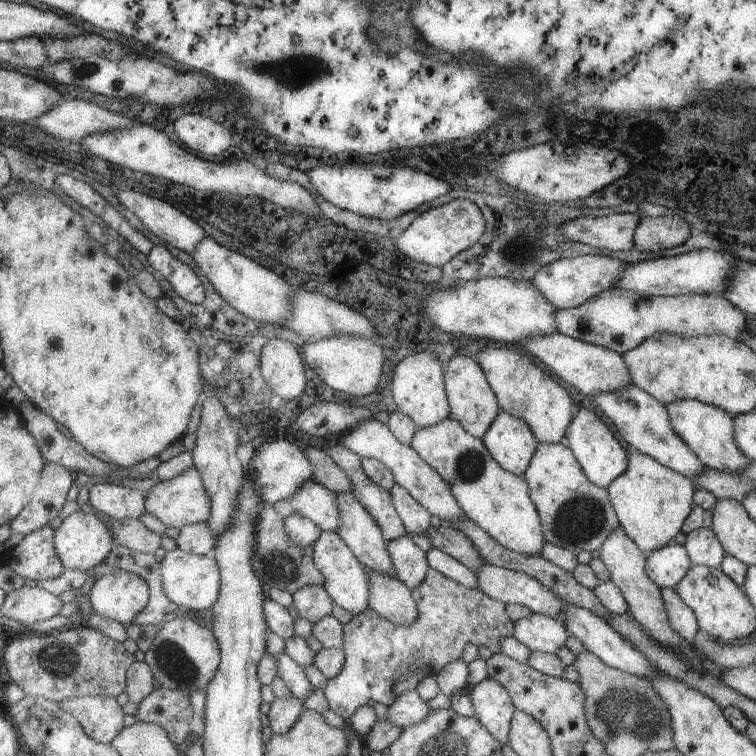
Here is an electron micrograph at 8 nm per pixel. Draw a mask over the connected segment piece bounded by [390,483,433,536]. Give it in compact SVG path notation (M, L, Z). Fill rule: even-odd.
M396 483L390 492L408 534L427 536L428 531L432 528L431 524L433 524L433 520L431 520L433 516L427 511L427 508L415 500L399 483Z

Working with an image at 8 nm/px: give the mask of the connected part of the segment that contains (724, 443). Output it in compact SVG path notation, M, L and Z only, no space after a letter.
M693 399L675 400L664 406L673 432L689 446L689 450L705 467L717 472L737 472L750 463L747 456L741 454L733 442L733 416L725 410Z

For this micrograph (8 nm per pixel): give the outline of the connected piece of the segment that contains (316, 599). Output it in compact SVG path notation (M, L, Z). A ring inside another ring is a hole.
M323 585L307 586L293 594L293 607L313 625L333 615L336 603Z

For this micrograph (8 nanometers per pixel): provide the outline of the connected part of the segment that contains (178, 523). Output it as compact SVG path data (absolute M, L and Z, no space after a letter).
M194 465L183 474L172 479L158 482L149 492L148 512L154 515L166 527L174 527L181 531L185 526L196 523L207 523L212 518L212 498L205 488L203 476Z

